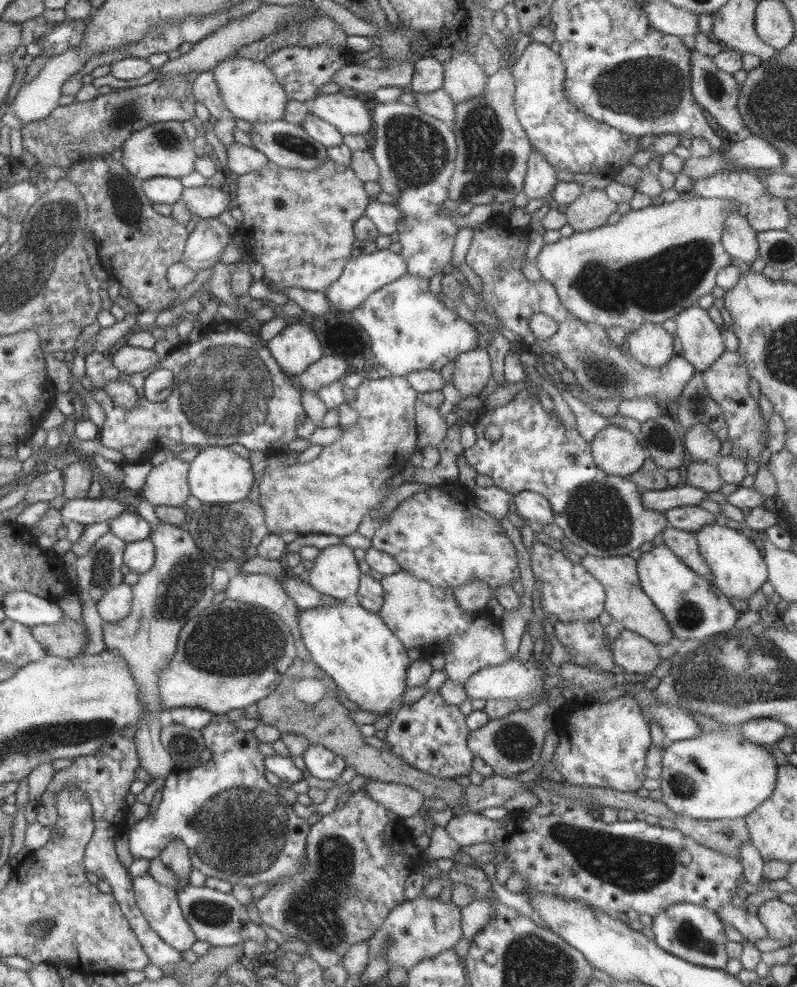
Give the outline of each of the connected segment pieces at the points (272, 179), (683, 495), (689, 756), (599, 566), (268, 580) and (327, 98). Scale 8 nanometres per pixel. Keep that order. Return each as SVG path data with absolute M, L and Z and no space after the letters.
M327 159L313 170L285 168L267 161L257 170L239 175L236 179L236 207L242 211L243 220L235 230L243 244L243 250L259 262L271 281L271 288L283 290L297 286L303 290L325 292L327 286L341 274L344 264L350 259L353 241L352 226L364 214L369 204L363 181L359 180L348 165Z
M691 485L668 487L662 491L640 491L643 506L665 512L680 506L697 506L707 496L707 491Z
M719 725L719 730L699 731L691 738L673 741L662 750L660 802L677 816L689 816L695 820L744 818L769 798L775 789L777 764L769 747L749 742L741 730L727 730L727 725Z
M586 553L580 558L579 564L603 587L606 596L604 610L620 629L629 630L643 638L648 638L658 646L670 640L674 642L663 615L639 586L636 560L628 555L598 557Z
M235 573L230 576L224 592L227 599L266 608L278 614L291 630L297 628L297 605L287 596L279 580L269 574Z
M339 92L321 94L309 104L309 112L332 124L339 134L363 134L371 126L365 96L343 96Z

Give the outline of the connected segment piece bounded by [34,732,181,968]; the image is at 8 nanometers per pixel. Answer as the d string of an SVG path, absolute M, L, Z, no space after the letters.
M113 732L101 743L101 746L91 755L90 760L76 757L69 768L55 771L46 790L41 794L37 805L34 806L36 822L51 829L57 819L55 799L67 785L75 785L83 791L87 801L91 804L91 817L93 817L93 836L85 846L83 864L86 872L93 872L99 880L104 880L112 890L113 899L120 907L120 912L127 920L131 930L135 933L139 944L145 951L149 963L161 968L163 965L172 965L181 959L180 952L165 944L159 935L141 915L132 889L132 877L127 868L123 868L116 856L114 838L124 830L125 819L130 813L125 797L129 792L130 784L135 781L138 756L134 738L124 737L120 732Z

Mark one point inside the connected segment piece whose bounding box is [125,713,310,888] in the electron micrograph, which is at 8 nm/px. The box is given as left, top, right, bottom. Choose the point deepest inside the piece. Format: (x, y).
(235, 826)

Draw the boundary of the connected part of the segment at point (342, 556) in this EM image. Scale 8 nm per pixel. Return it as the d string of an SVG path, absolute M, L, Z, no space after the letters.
M346 544L330 545L319 551L304 579L317 592L341 601L357 590L361 573L356 561Z

